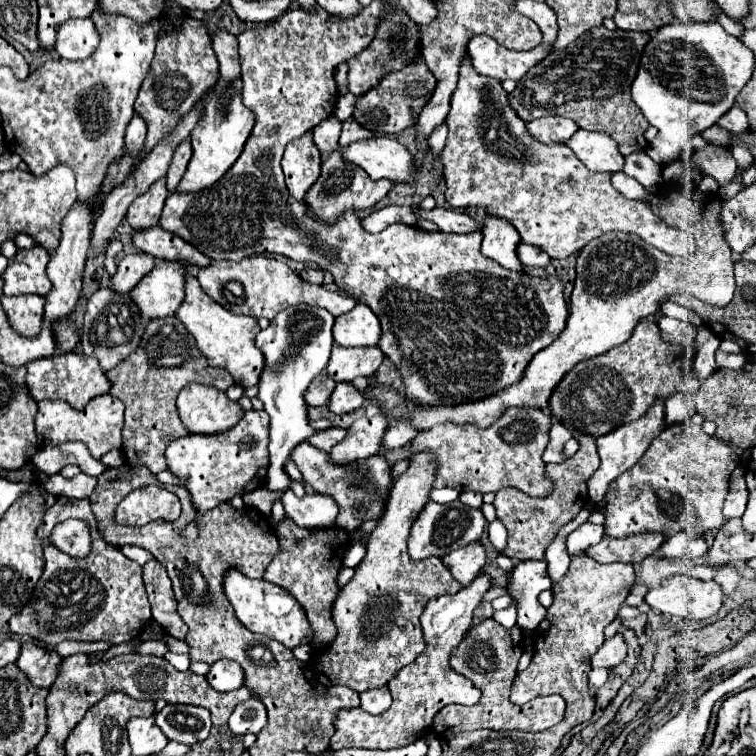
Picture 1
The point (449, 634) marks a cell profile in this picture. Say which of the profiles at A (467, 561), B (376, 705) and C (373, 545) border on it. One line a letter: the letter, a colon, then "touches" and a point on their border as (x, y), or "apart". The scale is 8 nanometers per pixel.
A: touches (473, 580)
B: touches (385, 710)
C: touches (422, 632)

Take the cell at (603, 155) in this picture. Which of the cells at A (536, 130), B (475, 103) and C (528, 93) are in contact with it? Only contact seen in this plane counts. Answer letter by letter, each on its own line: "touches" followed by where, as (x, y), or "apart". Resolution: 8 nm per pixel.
A: touches (572, 135)
B: touches (584, 164)
C: touches (608, 134)

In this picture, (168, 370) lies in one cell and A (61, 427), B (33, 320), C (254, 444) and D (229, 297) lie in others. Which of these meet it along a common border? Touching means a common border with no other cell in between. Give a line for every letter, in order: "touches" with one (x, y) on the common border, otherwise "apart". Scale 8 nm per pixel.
A: touches (123, 415)
B: apart
C: touches (168, 445)
D: apart

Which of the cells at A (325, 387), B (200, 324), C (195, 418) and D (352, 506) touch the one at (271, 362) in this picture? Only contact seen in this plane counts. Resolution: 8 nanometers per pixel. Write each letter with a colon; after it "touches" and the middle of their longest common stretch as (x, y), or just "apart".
A: touches (308, 388)
B: touches (261, 355)
C: apart
D: touches (296, 447)

